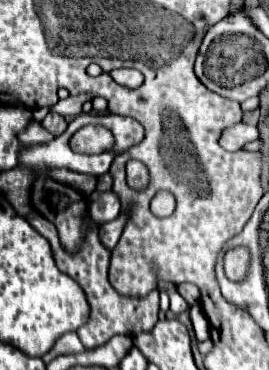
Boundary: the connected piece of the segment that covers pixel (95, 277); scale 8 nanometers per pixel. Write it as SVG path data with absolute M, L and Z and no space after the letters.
M32 210L26 220L50 242L52 248L52 256L54 262L58 266L58 270L62 270L64 274L68 274L72 280L78 282L78 286L84 290L86 300L90 304L90 316L88 322L84 326L80 326L76 332L82 340L82 344L90 350L90 348L98 348L102 344L106 344L114 334L126 334L126 336L138 336L140 332L150 332L154 328L154 324L158 322L158 290L152 290L146 296L134 298L134 296L122 296L118 294L110 282L108 282L108 266L110 266L110 250L100 242L98 238L98 228L94 226L80 252L78 254L68 254L64 252L64 248L60 246L60 240L56 236L56 228L52 222L48 222L46 218L42 218L36 210Z

